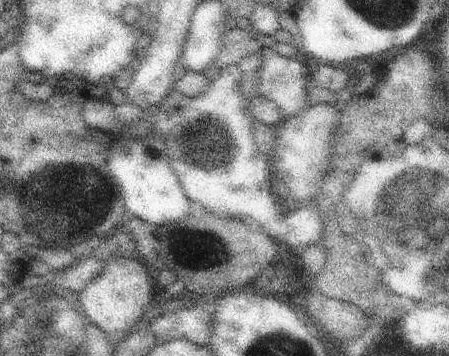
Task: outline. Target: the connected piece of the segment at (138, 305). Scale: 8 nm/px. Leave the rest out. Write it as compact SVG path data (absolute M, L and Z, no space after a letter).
M116 257L106 261L104 271L86 285L86 289L78 295L78 301L86 317L110 339L114 339L126 335L142 319L146 307L152 307L156 303L152 299L156 287L158 283L154 279L154 271L150 263L132 257L120 257L120 259Z

